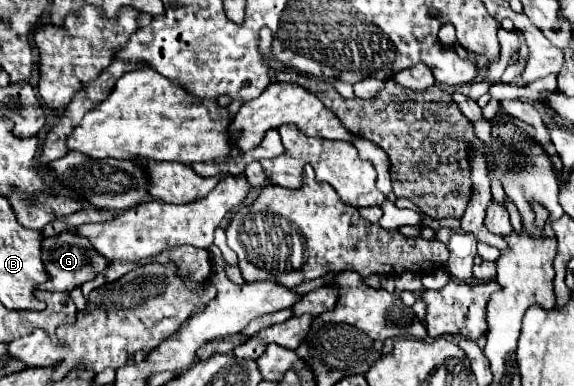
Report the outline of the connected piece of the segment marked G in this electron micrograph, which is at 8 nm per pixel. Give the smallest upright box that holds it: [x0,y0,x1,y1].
[39,231,107,291]

